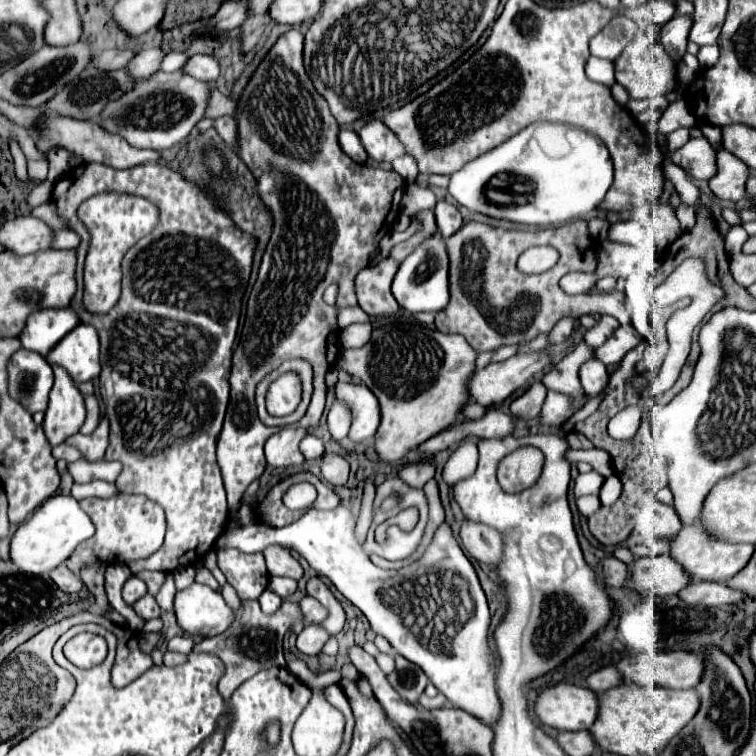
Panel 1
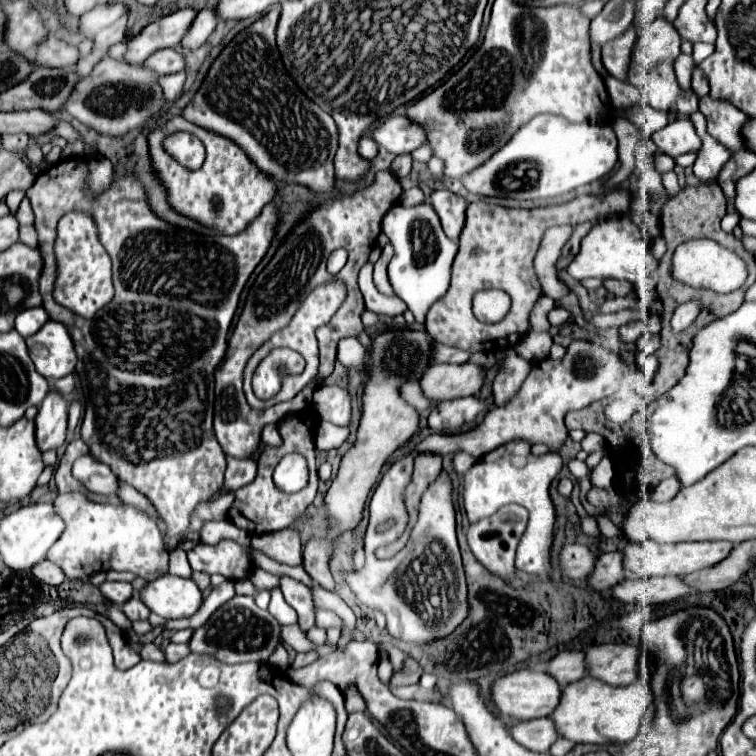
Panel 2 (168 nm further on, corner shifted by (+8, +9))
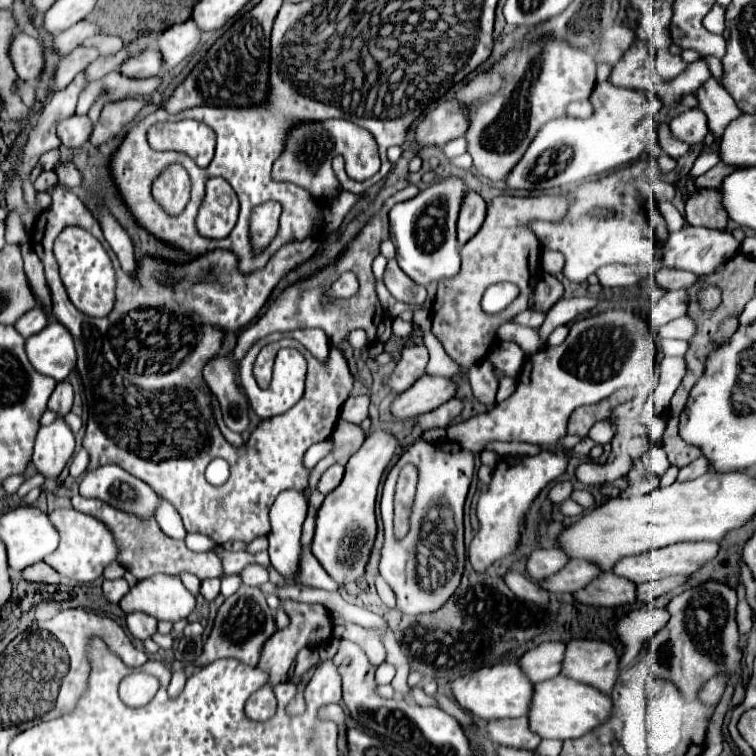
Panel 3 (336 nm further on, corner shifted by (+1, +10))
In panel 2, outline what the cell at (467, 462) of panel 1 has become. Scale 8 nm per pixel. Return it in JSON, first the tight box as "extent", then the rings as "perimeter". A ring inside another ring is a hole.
{"extent":[453,452,477,474],"perimeter":[[[457,452],[455,454],[455,458],[453,458],[453,464],[455,464],[455,470],[459,472],[459,474],[465,474],[473,464],[475,464],[477,460],[473,458],[473,456],[469,456],[467,452]]]}

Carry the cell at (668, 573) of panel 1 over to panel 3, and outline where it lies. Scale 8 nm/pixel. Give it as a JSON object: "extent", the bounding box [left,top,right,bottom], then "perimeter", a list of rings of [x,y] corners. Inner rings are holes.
{"extent":[540,559,602,593],"perimeter":[[[572,559],[560,573],[540,581],[540,587],[544,587],[546,591],[554,591],[554,593],[576,593],[584,589],[586,585],[590,585],[600,573],[602,569],[594,565],[592,561]]]}

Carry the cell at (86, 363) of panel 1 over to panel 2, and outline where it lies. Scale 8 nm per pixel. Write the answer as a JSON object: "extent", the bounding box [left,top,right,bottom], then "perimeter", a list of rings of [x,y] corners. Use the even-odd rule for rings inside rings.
{"extent":[27,320,77,380],"perimeter":[[[49,320],[37,334],[29,336],[27,348],[37,372],[47,380],[57,380],[71,374],[77,364],[69,330],[55,320]]]}

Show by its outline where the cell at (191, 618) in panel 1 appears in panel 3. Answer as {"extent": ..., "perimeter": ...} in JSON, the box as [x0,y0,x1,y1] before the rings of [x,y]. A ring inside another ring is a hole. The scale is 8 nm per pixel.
{"extent":[120,575,196,621],"perimeter":[[[152,575],[138,581],[124,601],[120,601],[124,613],[142,611],[158,621],[180,621],[196,609],[196,597],[184,587],[178,575]]]}

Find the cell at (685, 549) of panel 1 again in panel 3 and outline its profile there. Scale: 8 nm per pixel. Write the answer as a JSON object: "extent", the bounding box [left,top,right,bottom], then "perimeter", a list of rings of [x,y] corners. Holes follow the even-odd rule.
{"extent":[614,541,720,585],"perimeter":[[[700,541],[700,543],[676,543],[664,549],[654,549],[642,555],[630,555],[620,559],[614,565],[614,573],[620,577],[628,577],[630,581],[634,581],[636,585],[646,583],[646,581],[658,581],[670,575],[692,575],[696,573],[700,567],[704,567],[708,561],[712,561],[720,551],[720,543],[712,543],[712,541]]]}

